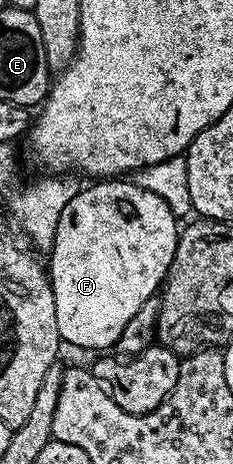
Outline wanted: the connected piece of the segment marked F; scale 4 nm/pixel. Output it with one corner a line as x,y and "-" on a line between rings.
96,180
91,184
80,189
58,216
58,232
50,251
50,281
61,343
104,352
107,346
115,347
126,320
163,287
176,251
178,219
162,196
143,190
135,181

